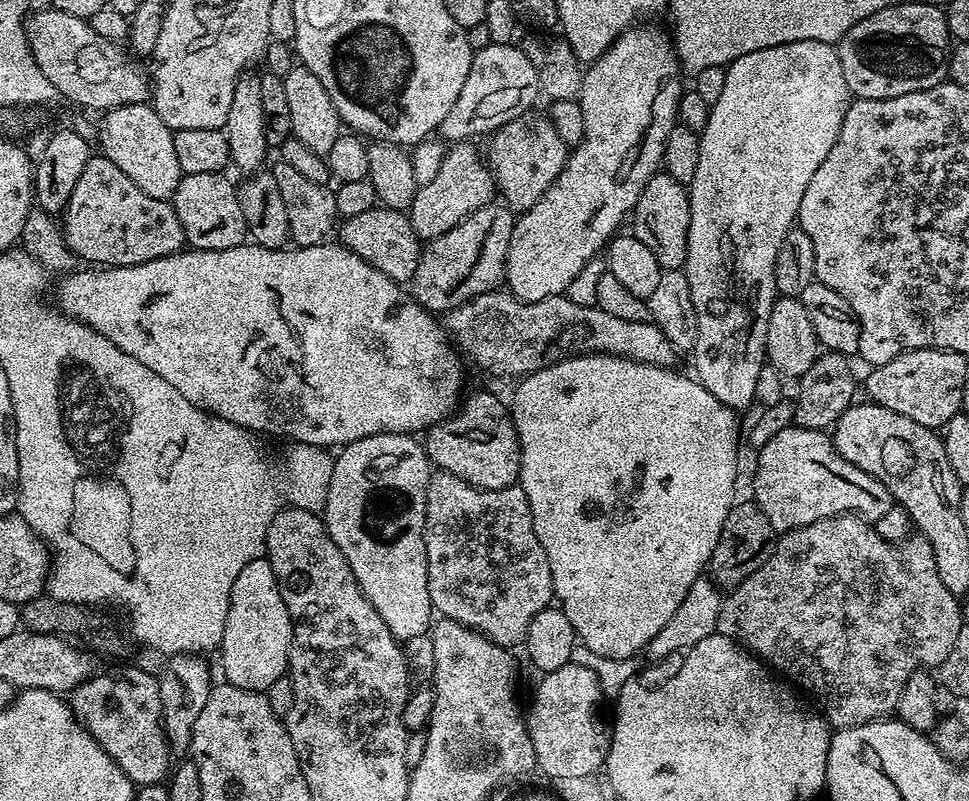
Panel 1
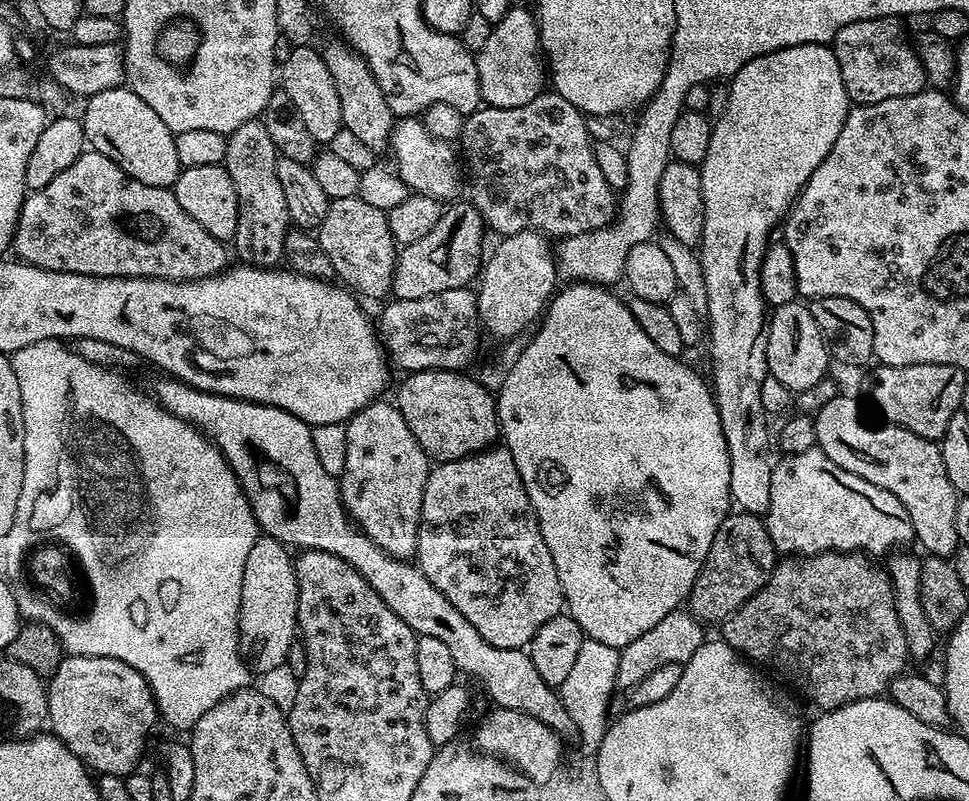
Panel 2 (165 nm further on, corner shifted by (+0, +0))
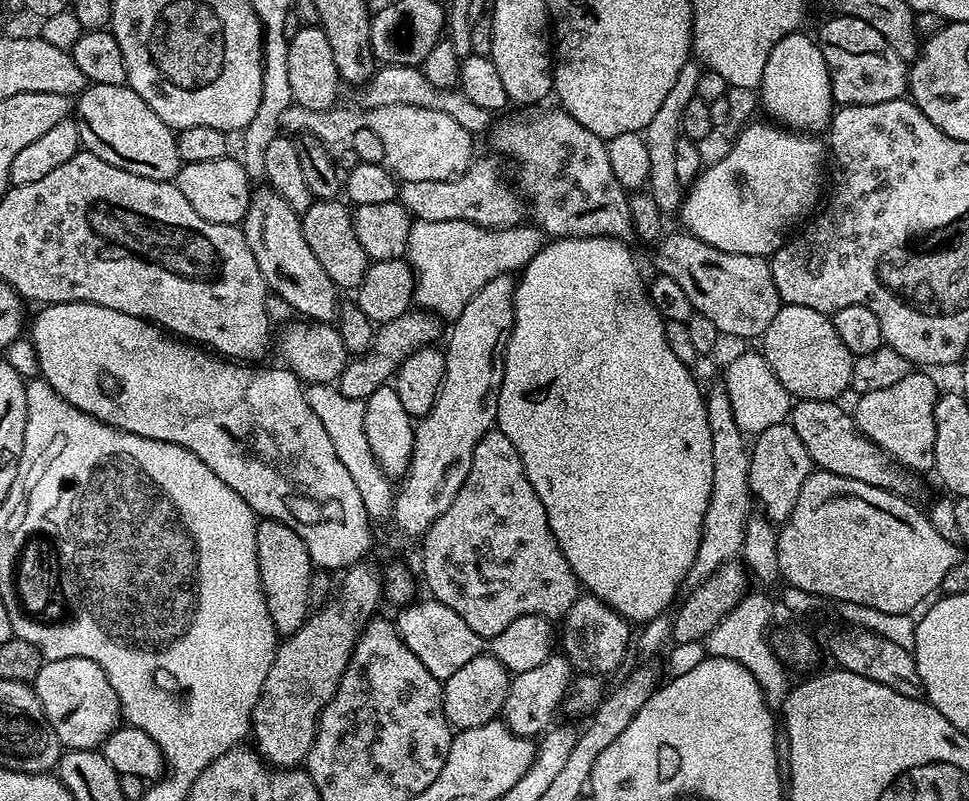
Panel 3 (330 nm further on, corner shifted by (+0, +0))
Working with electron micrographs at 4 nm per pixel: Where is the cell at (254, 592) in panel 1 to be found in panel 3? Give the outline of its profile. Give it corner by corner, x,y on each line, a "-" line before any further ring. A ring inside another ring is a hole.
261,519
256,526
256,549
258,550
258,574
277,633
287,638
295,634
310,615
308,591
312,588
314,565
302,538
277,520

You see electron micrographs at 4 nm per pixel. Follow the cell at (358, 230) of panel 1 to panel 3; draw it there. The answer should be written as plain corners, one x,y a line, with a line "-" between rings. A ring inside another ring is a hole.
313,199
301,219
302,234
305,235
307,245
340,290
359,288
370,263
366,250
362,250
362,242
358,242
358,234
354,234
352,214
353,209
343,199

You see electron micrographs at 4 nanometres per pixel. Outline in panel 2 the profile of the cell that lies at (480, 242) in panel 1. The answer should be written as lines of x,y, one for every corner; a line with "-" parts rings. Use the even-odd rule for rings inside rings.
471,202
458,203
441,211
434,230
430,230
426,238
418,238
418,242
405,244
399,249
391,291
395,299
417,300
430,294
442,294
442,290
466,288
479,277
486,256
486,225
480,211

